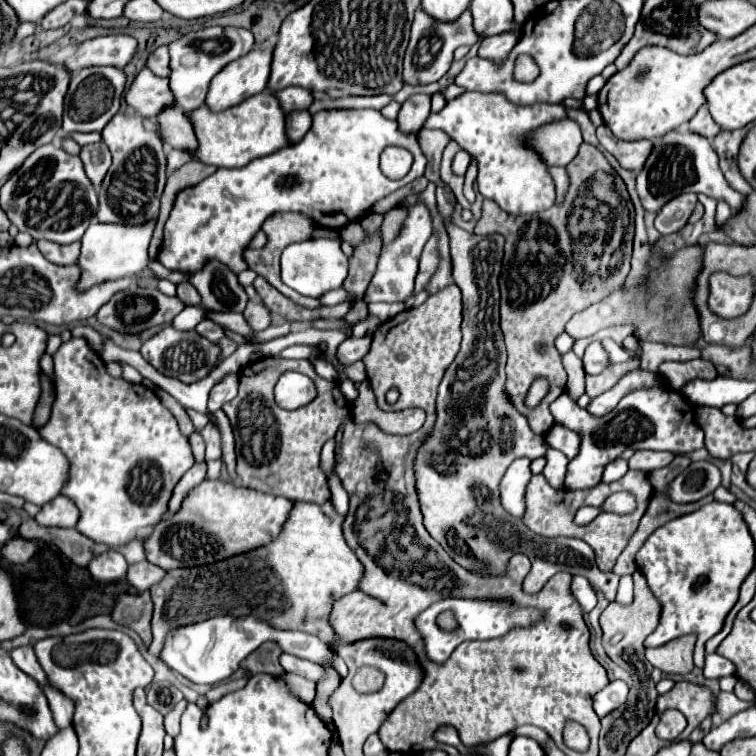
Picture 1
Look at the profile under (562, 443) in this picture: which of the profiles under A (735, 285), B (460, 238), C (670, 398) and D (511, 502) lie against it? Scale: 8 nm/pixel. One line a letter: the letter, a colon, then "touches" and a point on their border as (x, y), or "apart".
A: apart
B: touches (547, 441)
C: touches (575, 432)
D: apart

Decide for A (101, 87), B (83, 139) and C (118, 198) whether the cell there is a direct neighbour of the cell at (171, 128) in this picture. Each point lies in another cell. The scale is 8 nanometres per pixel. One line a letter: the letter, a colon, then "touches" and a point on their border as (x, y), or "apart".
A: apart
B: apart
C: touches (161, 138)

